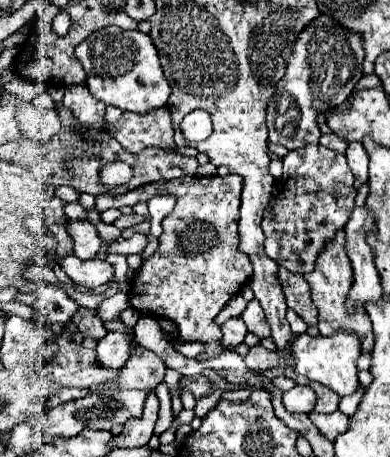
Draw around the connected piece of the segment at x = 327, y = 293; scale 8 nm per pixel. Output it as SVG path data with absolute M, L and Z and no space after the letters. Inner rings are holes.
M340 230L336 238L330 244L326 244L322 254L318 256L316 270L306 274L306 280L312 288L314 306L318 308L318 330L324 336L330 330L328 326L342 326L356 336L372 336L372 324L366 312L354 312L354 316L346 312L346 292L350 292L350 276L352 276L352 268L350 268L350 258L346 256L346 238L342 236L342 230Z

